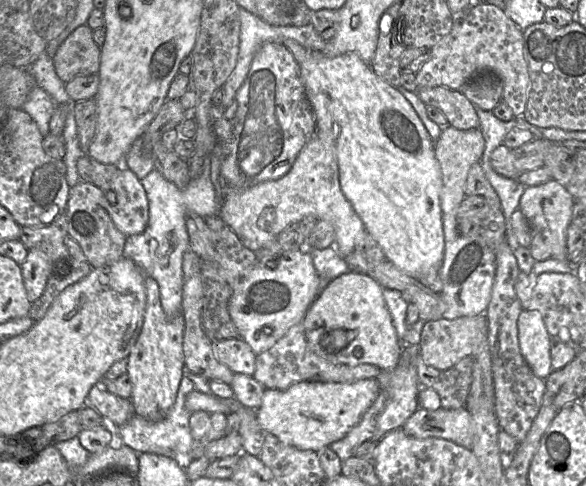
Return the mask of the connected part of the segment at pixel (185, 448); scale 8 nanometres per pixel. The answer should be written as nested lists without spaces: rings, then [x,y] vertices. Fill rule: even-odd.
[[[184,376],[181,380],[176,401],[169,409],[166,416],[158,421],[147,420],[136,413],[123,425],[116,428],[116,440],[131,447],[138,453],[154,453],[175,459],[177,462],[183,462],[187,458],[197,442],[193,439],[189,420],[191,413],[185,407],[186,396],[195,390],[194,382]]]

